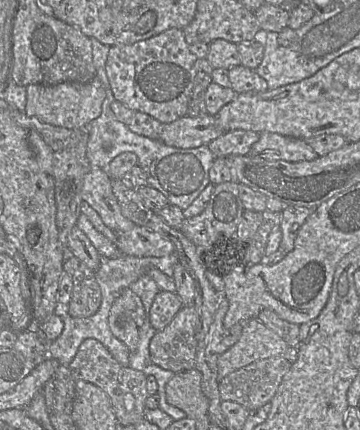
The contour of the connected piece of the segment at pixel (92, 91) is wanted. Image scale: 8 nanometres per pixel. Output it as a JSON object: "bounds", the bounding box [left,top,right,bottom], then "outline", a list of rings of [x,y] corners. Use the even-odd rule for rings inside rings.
{"bounds":[25,77,105,128],"outline":[[[95,77],[88,83],[64,82],[56,85],[29,84],[26,86],[25,113],[40,121],[68,128],[80,128],[96,119],[102,110],[105,88]]]}

